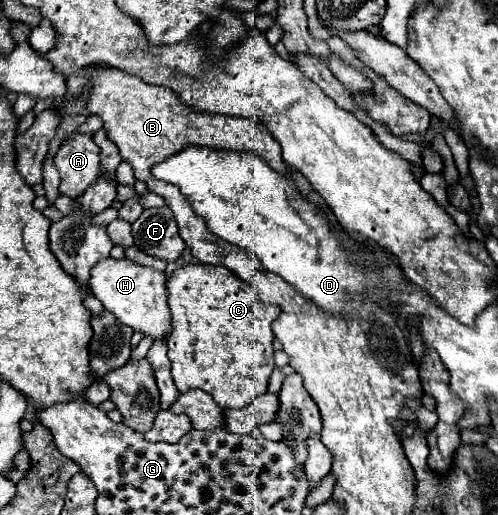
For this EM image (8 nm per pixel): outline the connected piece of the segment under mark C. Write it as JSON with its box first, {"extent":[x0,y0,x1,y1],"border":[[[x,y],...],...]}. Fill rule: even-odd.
{"extent":[168,265,280,409],"border":[[[212,265],[176,269],[168,279],[168,305],[172,311],[168,357],[180,393],[202,389],[224,409],[246,407],[254,397],[266,393],[274,369],[270,325],[280,315],[280,307],[262,303],[252,285],[228,269]]]}

